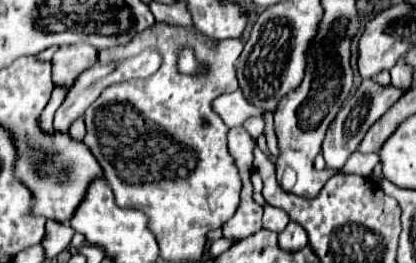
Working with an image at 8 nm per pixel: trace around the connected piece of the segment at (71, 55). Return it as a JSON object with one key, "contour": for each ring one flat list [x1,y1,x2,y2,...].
{"contour":[[71,44,59,48,51,60,55,84,71,86,77,74,81,74,87,66,91,66,95,58,97,58,97,50,89,44]]}

